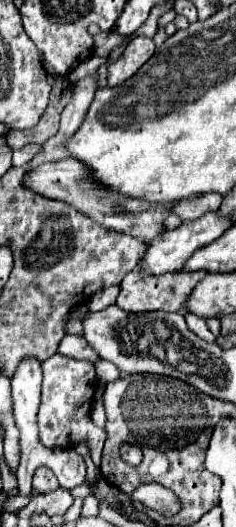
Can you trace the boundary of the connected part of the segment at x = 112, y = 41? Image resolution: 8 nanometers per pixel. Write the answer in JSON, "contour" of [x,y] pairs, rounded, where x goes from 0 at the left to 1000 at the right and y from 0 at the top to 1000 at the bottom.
{"contour":[[[403,46],[377,49],[377,61],[403,68],[403,83],[394,83],[394,102],[419,106],[419,110],[453,110],[462,99],[487,91],[487,87],[513,87],[547,76],[547,68],[521,68],[521,65],[487,65],[487,61],[428,61]]]}

